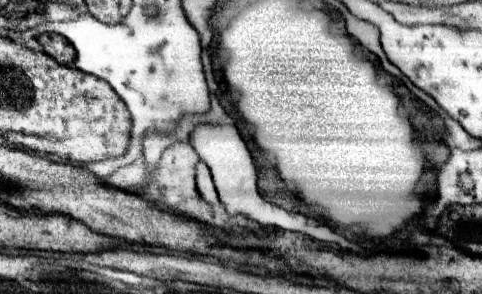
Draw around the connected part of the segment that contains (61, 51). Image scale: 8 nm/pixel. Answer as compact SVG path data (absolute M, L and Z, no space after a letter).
M42 34L42 36L38 36L38 42L44 46L44 50L46 50L46 54L50 54L56 62L60 62L60 64L70 64L70 62L74 62L74 58L76 58L76 50L74 50L74 46L64 38L60 38L60 36L50 36L50 34Z

